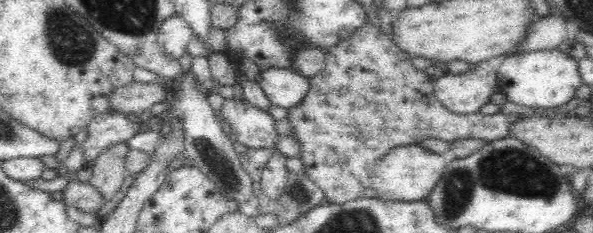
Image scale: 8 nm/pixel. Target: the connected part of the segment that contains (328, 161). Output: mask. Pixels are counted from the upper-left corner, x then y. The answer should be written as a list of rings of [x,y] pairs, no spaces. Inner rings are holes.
[[[365,23],[324,51],[325,68],[311,79],[307,96],[288,110],[286,119],[291,124],[291,136],[299,143],[298,157],[304,172],[323,190],[323,200],[329,204],[342,204],[363,198],[371,186],[376,161],[387,155],[390,149],[417,144],[429,138],[452,142],[471,137],[492,142],[505,138],[509,125],[520,119],[519,115],[500,112],[495,115],[481,115],[478,112],[461,116],[450,113],[435,98],[432,77],[418,71],[411,58],[396,47],[391,37],[377,25]]]

